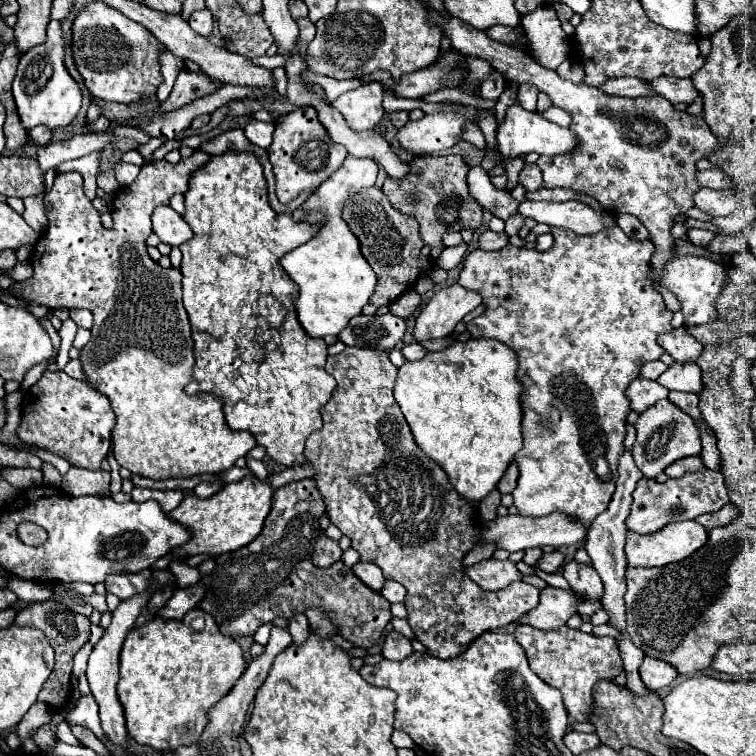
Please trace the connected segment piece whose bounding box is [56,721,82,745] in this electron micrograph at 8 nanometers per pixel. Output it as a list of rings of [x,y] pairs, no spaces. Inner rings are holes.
[[[63,721],[58,725],[57,728],[57,740],[70,745],[82,745],[81,742],[73,735],[67,722]]]

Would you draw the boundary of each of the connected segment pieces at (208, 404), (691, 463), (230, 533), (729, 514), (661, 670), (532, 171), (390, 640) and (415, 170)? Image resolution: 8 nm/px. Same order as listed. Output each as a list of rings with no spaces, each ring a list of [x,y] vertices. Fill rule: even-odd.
[[[195,149],[191,157],[181,159],[177,165],[171,165],[165,159],[143,165],[137,179],[129,187],[117,191],[113,201],[113,229],[101,225],[97,209],[83,193],[83,177],[77,171],[57,173],[51,191],[43,195],[49,225],[35,243],[35,255],[31,259],[35,273],[31,279],[3,291],[13,297],[27,297],[49,309],[83,307],[93,313],[95,325],[91,329],[91,339],[79,357],[83,371],[89,377],[89,383],[109,397],[117,415],[117,425],[113,429],[113,453],[117,463],[133,475],[149,479],[221,473],[231,469],[239,457],[245,457],[257,445],[249,431],[233,431],[227,427],[223,401],[217,395],[185,393],[185,385],[193,375],[193,337],[181,301],[181,271],[173,267],[163,269],[149,257],[145,245],[145,239],[151,233],[151,211],[159,205],[169,205],[171,195],[185,193],[189,175],[207,163],[207,159],[209,153]]]
[[[699,455],[697,457],[683,457],[683,459],[675,461],[675,463],[671,463],[671,467],[665,469],[665,475],[669,475],[669,477],[681,477],[681,475],[685,475],[689,471],[699,469],[699,467],[703,467],[703,461],[701,461]]]
[[[247,475],[237,483],[225,485],[219,493],[213,497],[201,499],[197,495],[185,497],[177,509],[169,513],[171,519],[179,521],[181,525],[189,527],[193,531],[191,541],[187,543],[187,551],[183,547],[175,549],[175,555],[221,555],[229,551],[237,551],[245,545],[249,545],[263,529],[265,517],[271,511],[273,503],[273,487],[269,481],[259,481],[255,475]]]
[[[727,503],[727,505],[721,507],[719,511],[715,511],[715,513],[707,513],[707,515],[701,515],[701,517],[697,517],[695,521],[701,523],[707,531],[711,531],[713,527],[723,527],[723,525],[733,523],[737,515],[739,515],[737,507],[735,507],[733,503]]]
[[[653,657],[643,659],[643,665],[639,667],[639,673],[641,673],[641,679],[643,679],[645,687],[653,689],[653,691],[659,691],[659,689],[671,685],[671,681],[679,675],[677,669],[671,663],[661,661],[661,659],[653,659]]]
[[[527,163],[523,167],[523,171],[519,173],[519,183],[527,187],[527,191],[535,191],[539,187],[543,187],[543,177],[541,177],[541,171],[535,163]]]
[[[391,631],[385,637],[385,647],[383,647],[383,657],[391,659],[391,661],[403,661],[413,653],[411,641],[407,637],[403,637],[397,631]]]
[[[445,155],[445,157],[417,157],[411,161],[411,175],[407,179],[391,179],[387,177],[383,183],[383,193],[391,199],[393,207],[415,215],[421,225],[421,239],[431,247],[431,257],[437,261],[443,243],[441,237],[447,231],[463,231],[463,229],[479,229],[483,221],[483,209],[471,199],[467,189],[467,171],[469,165],[461,155]]]

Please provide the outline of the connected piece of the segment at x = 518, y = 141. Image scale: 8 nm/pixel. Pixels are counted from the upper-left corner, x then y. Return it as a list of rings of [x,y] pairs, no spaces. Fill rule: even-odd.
[[[517,103],[509,107],[507,117],[497,131],[497,141],[499,141],[499,153],[507,155],[507,157],[517,157],[517,155],[527,155],[527,153],[567,155],[567,153],[573,153],[579,145],[577,135],[569,127],[559,127],[559,125],[543,119],[535,111],[523,111],[523,107],[519,107]]]

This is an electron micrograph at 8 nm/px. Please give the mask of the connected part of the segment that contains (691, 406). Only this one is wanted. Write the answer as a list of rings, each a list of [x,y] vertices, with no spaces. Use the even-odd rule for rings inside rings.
[[[671,391],[671,393],[669,393],[669,399],[671,399],[681,411],[685,411],[689,417],[701,419],[701,411],[699,411],[699,407],[697,407],[699,397],[697,397],[695,393],[677,393],[677,391]]]

